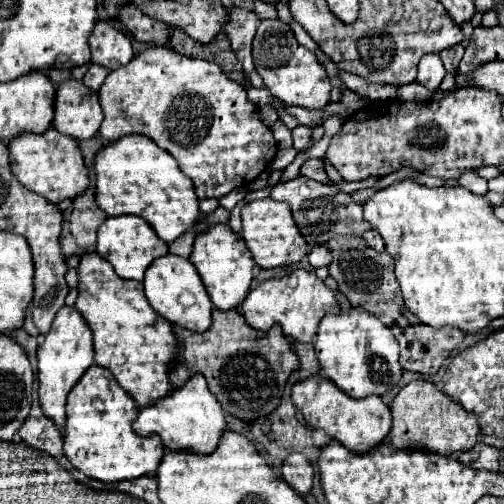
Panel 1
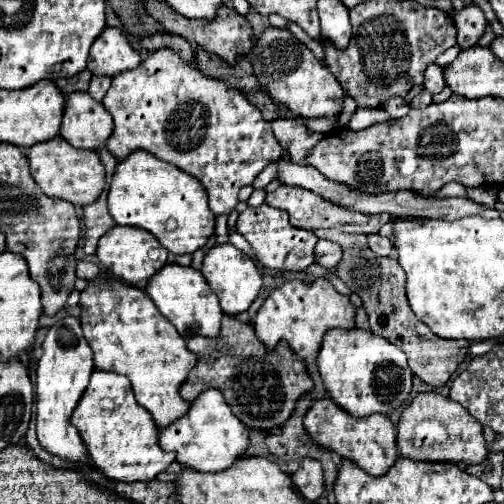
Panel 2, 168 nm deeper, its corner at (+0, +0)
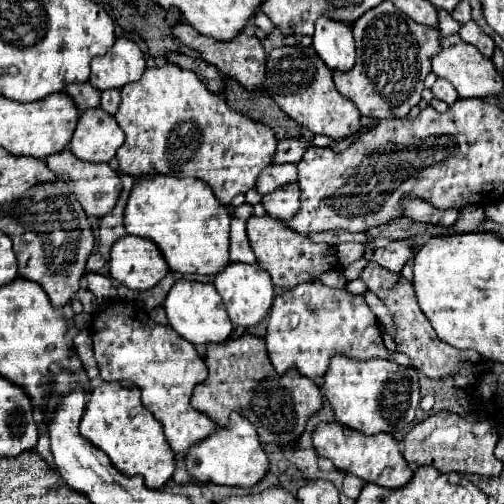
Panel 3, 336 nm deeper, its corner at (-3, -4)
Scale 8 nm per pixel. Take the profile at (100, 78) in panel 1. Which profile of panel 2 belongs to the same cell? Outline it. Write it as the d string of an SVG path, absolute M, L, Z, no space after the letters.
M93 76L91 82L89 82L89 94L95 98L95 100L101 100L107 92L107 88L111 86L111 78L109 76Z

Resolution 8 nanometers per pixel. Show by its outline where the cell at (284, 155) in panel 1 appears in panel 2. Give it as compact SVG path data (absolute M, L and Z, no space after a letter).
M275 162L275 164L267 164L267 168L263 168L263 172L255 178L255 182L253 182L253 186L255 188L265 188L273 178L277 178L277 166L279 166L279 162Z

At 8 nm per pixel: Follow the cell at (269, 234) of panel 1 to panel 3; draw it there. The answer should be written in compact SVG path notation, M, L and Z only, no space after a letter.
M270 216L248 218L248 238L250 238L250 246L256 254L258 264L266 272L270 272L274 286L284 288L284 290L290 290L290 288L310 282L310 280L318 280L324 272L340 268L334 246L314 244L310 238L304 238L304 236L288 230L288 226L284 222L270 218Z

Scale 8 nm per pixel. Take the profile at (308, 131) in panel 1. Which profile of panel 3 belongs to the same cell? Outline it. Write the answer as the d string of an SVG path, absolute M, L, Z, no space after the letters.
M298 138L298 140L282 140L282 142L278 142L278 146L276 146L276 154L274 154L274 160L272 160L272 164L288 164L288 162L292 162L292 164L298 164L300 160L302 160L302 154L304 154L304 148L310 144L310 140L306 140L306 138Z

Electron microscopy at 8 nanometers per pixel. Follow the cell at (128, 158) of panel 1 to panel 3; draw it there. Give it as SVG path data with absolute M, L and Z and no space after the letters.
M146 176L144 180L136 180L136 184L130 192L126 210L124 210L124 226L126 226L128 234L152 240L160 248L160 252L172 272L216 276L230 262L230 252L228 252L228 248L230 248L230 212L224 204L220 204L220 200L214 196L212 188L204 182L200 182L198 178L176 178L176 176L148 178Z

